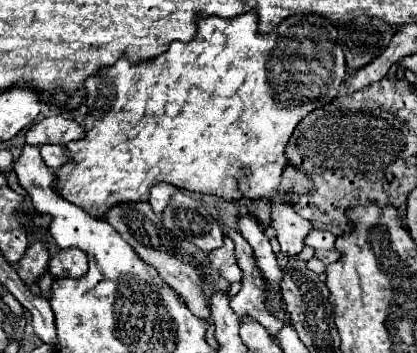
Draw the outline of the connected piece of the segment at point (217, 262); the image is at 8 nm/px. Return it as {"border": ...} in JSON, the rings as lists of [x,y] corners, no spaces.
{"border":[[[225,237],[225,245],[221,249],[215,249],[215,251],[209,253],[209,259],[211,259],[213,269],[217,269],[227,281],[231,281],[231,283],[241,281],[243,273],[237,265],[235,251],[233,251],[233,241],[229,237]]]}

